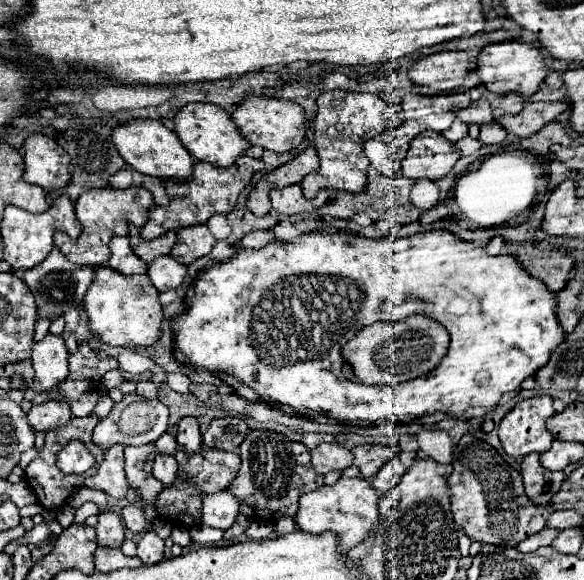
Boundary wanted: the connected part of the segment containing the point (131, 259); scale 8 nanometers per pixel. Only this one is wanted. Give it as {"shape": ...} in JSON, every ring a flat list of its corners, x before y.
{"shape":[[115,236,109,242,109,266,119,270,121,274,139,274,139,272,147,272,147,262,143,262,139,256,135,256,131,244,129,244,129,236]]}

